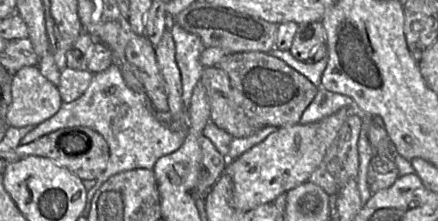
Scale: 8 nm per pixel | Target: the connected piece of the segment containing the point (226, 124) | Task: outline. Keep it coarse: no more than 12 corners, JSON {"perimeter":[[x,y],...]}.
{"perimeter":[[219,66],[201,74],[210,120],[233,138],[261,125],[235,103],[230,78]]}

